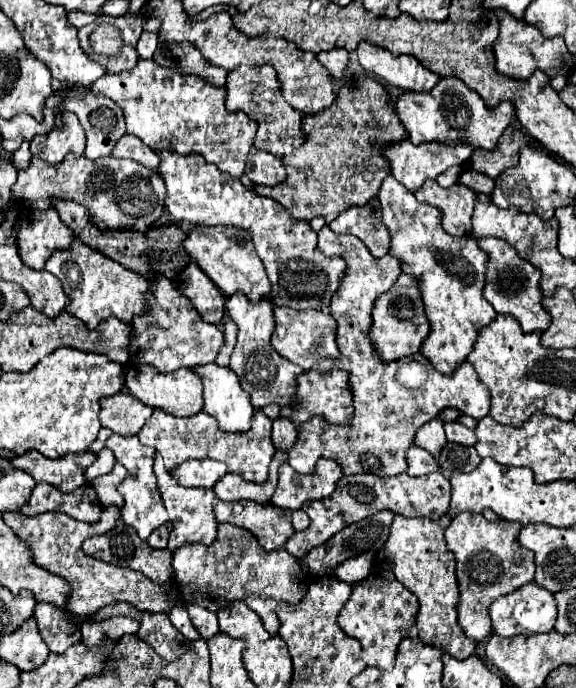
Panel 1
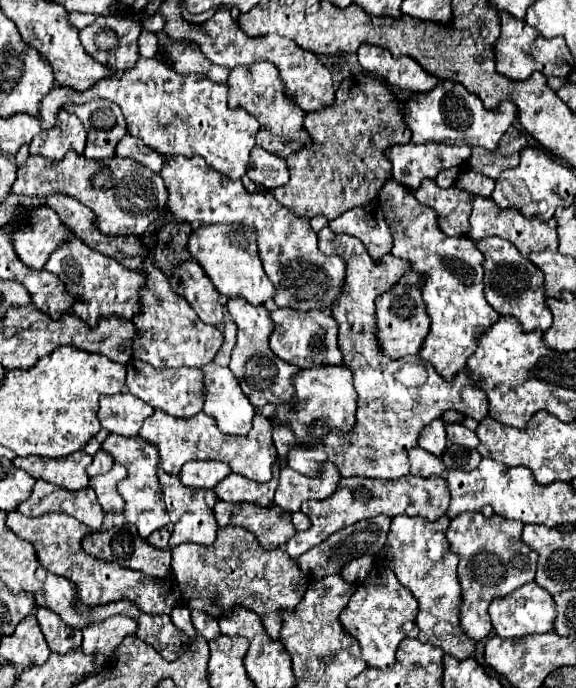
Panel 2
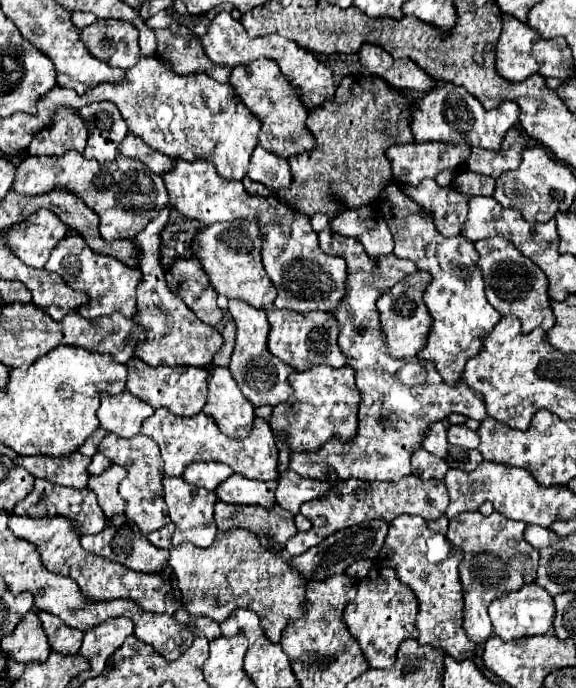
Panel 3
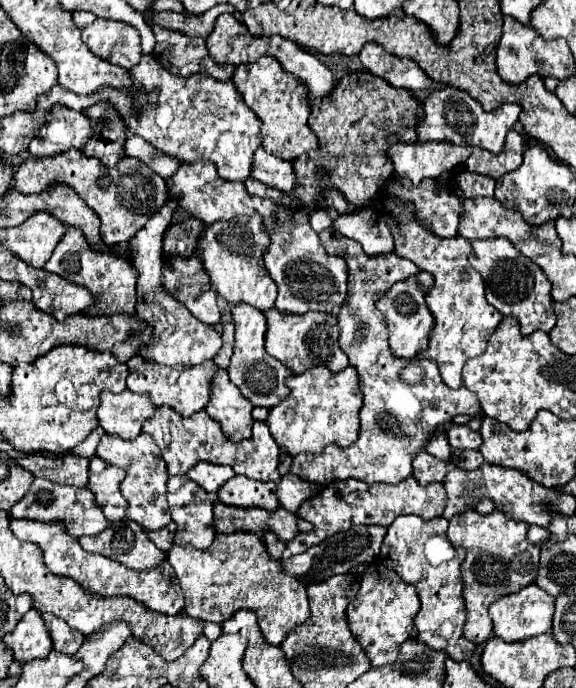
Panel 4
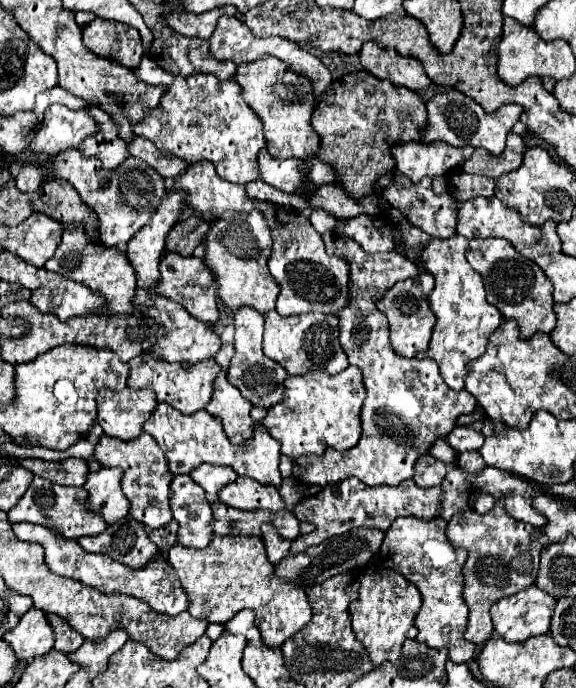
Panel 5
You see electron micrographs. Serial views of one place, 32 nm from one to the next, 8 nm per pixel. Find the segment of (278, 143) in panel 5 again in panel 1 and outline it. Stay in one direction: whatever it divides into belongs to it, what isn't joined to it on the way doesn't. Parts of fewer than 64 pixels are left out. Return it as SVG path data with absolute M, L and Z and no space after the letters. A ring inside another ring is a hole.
M270 64L262 66L238 66L228 74L226 80L228 98L226 108L230 112L242 110L248 116L252 116L258 122L258 134L256 134L256 148L262 148L274 156L288 156L296 148L300 148L306 142L306 134L302 132L302 112L292 108L282 92L280 92L280 80L276 76L276 70Z

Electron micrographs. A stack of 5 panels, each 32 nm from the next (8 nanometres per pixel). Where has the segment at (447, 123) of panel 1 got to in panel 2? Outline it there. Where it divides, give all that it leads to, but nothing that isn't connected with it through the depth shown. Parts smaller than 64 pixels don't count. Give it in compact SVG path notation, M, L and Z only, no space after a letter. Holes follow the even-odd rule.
M444 80L426 94L412 96L404 102L406 124L412 130L412 142L442 142L442 144L466 144L496 150L502 134L514 122L518 110L512 102L502 102L496 110L486 110L478 96L470 94L464 86Z

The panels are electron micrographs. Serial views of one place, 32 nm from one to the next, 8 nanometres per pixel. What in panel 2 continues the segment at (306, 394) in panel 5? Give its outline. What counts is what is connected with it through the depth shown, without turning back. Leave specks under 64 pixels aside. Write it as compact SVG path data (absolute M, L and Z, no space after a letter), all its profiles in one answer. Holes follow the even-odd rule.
M308 368L300 370L298 374L292 376L292 386L294 386L294 396L288 404L276 406L276 416L274 424L288 426L294 432L294 446L312 446L320 442L324 436L330 434L330 430L340 430L340 432L350 432L356 424L356 390L354 390L354 380L352 372L348 368Z

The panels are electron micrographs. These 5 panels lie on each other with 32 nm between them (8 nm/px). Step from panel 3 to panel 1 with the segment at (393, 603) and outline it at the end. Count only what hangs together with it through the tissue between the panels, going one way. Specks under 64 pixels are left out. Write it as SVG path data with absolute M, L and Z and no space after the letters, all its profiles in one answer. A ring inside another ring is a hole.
M384 570L384 578L374 572L362 582L354 584L352 596L348 604L342 608L338 616L340 628L356 638L362 646L362 660L374 668L392 668L392 660L396 656L396 648L404 638L418 638L416 614L418 614L416 596L404 588L390 570Z

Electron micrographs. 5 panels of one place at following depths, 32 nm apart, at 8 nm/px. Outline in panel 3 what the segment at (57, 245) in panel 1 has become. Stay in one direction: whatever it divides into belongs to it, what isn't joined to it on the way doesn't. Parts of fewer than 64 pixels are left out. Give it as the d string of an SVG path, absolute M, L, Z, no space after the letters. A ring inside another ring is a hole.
M46 208L36 210L22 224L4 230L8 238L6 246L12 248L12 252L32 268L44 268L52 248L56 248L66 232L68 228L60 222L60 218Z

